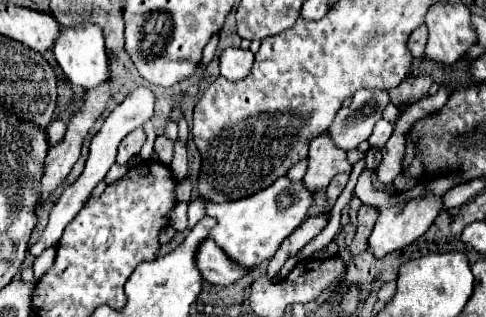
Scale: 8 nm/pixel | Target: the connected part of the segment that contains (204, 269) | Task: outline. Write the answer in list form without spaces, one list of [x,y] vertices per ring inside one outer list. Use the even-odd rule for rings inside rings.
[[[210,238],[200,246],[196,264],[198,264],[198,270],[202,272],[204,280],[208,280],[212,284],[220,284],[220,286],[234,284],[236,280],[250,274],[250,270],[240,270],[240,266],[232,266],[232,260]]]

